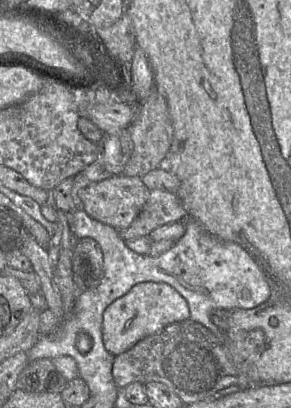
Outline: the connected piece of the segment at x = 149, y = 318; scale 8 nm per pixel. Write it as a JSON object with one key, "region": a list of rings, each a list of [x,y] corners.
{"region":[[[143,282],[133,286],[125,295],[112,302],[102,315],[102,341],[114,357],[144,338],[160,332],[166,326],[188,320],[189,307],[185,299],[165,283]]]}

